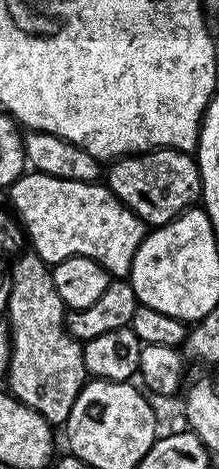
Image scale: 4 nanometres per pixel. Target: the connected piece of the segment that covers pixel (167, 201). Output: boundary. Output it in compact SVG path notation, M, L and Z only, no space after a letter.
M161 147L155 151L143 151L141 155L124 155L109 164L110 172L105 172L104 183L136 217L140 217L151 228L163 227L177 215L191 210L202 198L202 178L198 160L189 151L177 151L175 147Z

